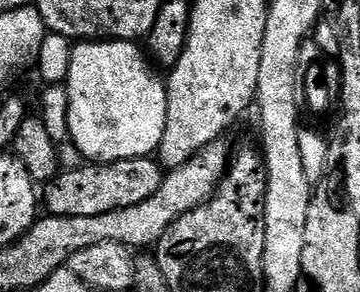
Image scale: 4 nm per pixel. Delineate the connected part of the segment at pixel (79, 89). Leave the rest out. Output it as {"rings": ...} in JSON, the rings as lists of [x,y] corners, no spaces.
{"rings":[[[81,41],[71,53],[69,88],[69,139],[85,154],[86,160],[104,165],[120,159],[152,156],[163,141],[167,121],[165,83],[149,68],[150,60],[133,41]]]}

